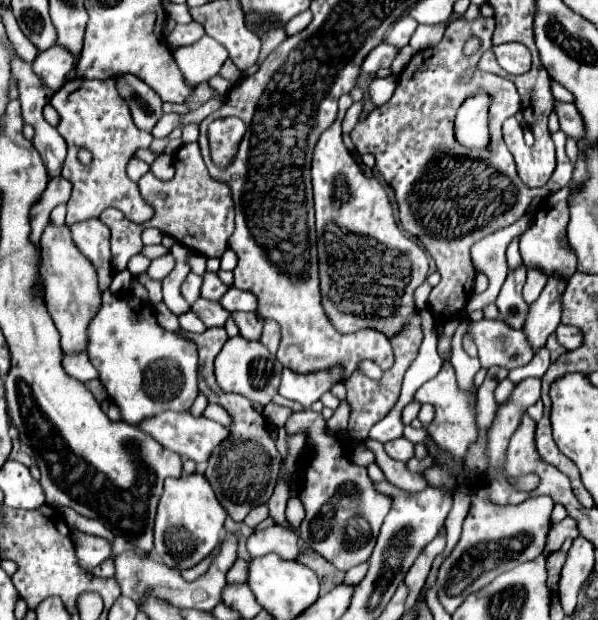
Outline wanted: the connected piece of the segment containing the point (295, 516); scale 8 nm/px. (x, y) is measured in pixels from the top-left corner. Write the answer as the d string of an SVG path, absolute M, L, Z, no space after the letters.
M290 498L288 500L288 506L286 506L286 520L288 520L288 524L292 526L292 528L300 528L300 524L302 524L302 520L304 520L304 506L302 506L302 502L298 500L298 498Z

